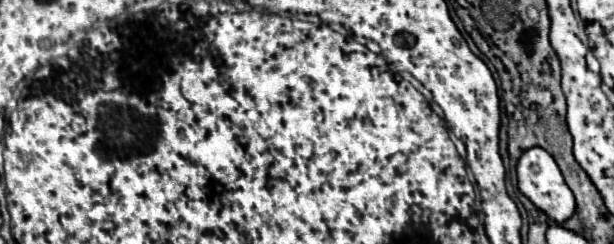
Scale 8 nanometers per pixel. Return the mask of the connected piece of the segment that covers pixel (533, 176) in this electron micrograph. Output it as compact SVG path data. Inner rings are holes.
M532 147L528 151L522 153L520 161L518 161L518 189L538 207L542 209L550 221L556 221L556 223L564 223L568 221L574 211L576 211L576 201L574 201L574 193L570 191L570 187L566 185L556 161L552 159L550 153L546 153L544 149L540 147Z

